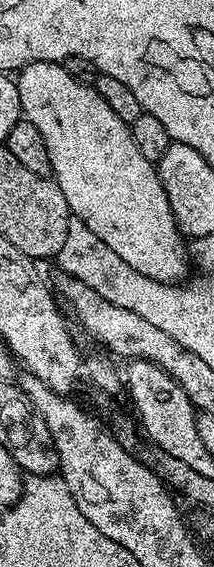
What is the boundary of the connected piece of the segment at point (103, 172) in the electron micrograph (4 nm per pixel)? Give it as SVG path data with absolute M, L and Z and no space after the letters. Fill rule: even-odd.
M35 62L25 66L19 71L16 87L23 121L34 124L42 140L46 140L52 178L62 188L62 196L66 196L71 217L82 220L82 224L86 224L98 240L118 252L118 256L122 256L130 268L142 272L142 276L169 284L183 283L189 277L190 250L185 235L176 226L174 212L170 210L170 200L166 200L156 166L146 160L138 144L134 144L131 125L118 120L117 114L110 109L110 104L106 104L106 100L102 100L95 85L78 81L58 62Z

